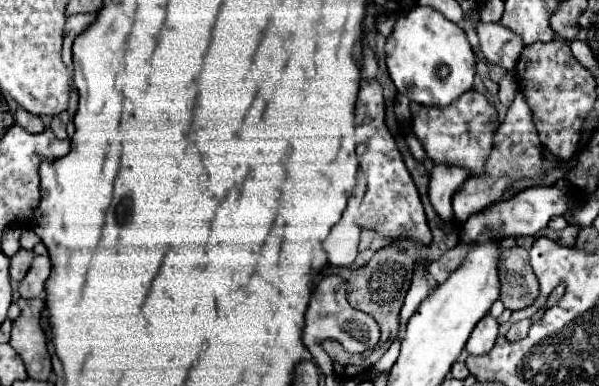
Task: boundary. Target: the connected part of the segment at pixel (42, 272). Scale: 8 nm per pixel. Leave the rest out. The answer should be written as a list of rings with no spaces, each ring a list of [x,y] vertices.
[[[36,256],[30,270],[18,284],[18,292],[22,298],[38,298],[44,290],[44,282],[50,274],[50,258],[48,256]]]

